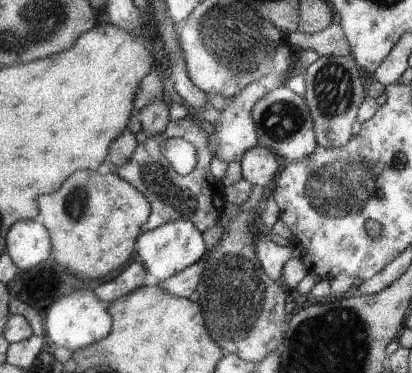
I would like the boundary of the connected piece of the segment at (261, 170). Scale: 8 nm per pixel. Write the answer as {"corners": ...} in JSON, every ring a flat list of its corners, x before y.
{"corners":[[259,145,248,150,239,161,242,164,242,178,252,185,259,185,268,189,272,182,272,172,276,172,278,164,272,154,266,152]]}

